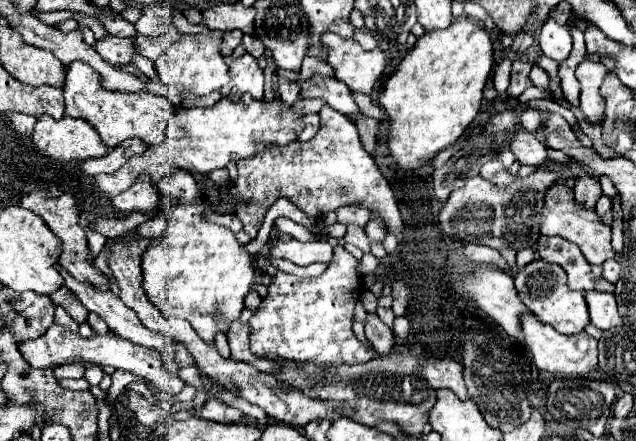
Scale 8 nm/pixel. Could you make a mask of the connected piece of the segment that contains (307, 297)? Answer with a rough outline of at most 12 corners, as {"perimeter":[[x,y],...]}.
{"perimeter":[[359,260],[277,272],[251,354],[323,368],[371,360],[353,334]]}

